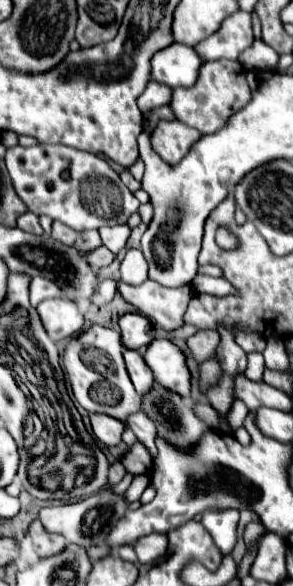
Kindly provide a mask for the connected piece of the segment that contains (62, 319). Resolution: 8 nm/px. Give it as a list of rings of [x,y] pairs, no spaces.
[[[46,299],[38,305],[38,315],[52,341],[66,339],[84,325],[84,315],[70,299]]]

